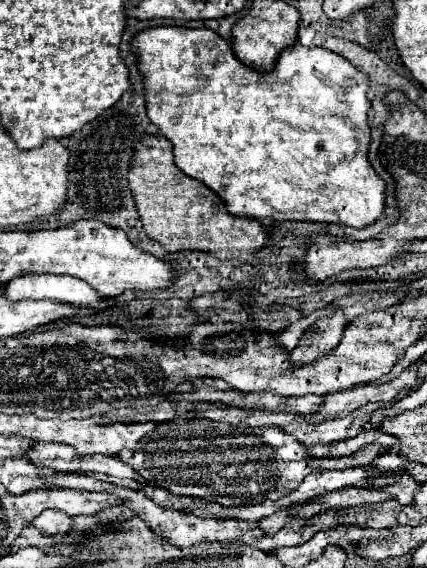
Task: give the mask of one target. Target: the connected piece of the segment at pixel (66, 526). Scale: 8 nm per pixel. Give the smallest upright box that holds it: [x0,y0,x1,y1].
[32,510,72,536]

